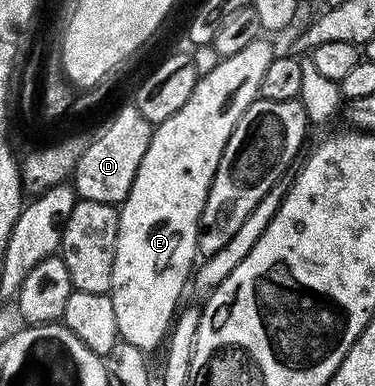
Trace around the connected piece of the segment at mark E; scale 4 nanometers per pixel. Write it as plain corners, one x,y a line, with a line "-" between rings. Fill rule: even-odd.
269,40
248,43
247,49
235,57
225,58
224,63
212,67
208,75
199,77
192,95
188,95
188,103
184,103
176,115
154,126
148,151
144,151
144,159
140,159
140,171
136,171
136,179
132,179
132,191
128,191
118,211
120,231
116,235
116,259
112,263
112,287
109,291
112,307
116,311
118,336
136,348
150,351
167,340
172,322
179,312
178,300
188,289
196,265
194,257
199,256
198,221
202,218
202,208
216,175
216,167
236,123
240,123
250,104
259,100
260,79
264,79
264,71
268,71
268,63
272,63
273,58

